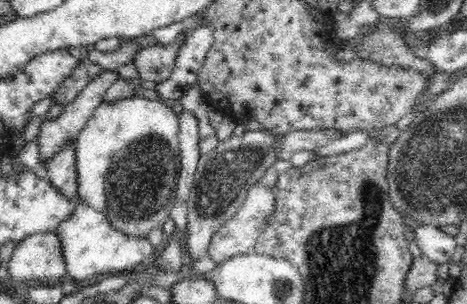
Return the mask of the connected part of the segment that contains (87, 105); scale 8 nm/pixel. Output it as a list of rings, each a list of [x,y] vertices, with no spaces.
[[[106,70],[95,79],[91,80],[91,83],[88,83],[88,86],[70,103],[67,105],[60,116],[43,122],[41,128],[39,129],[39,134],[37,135],[38,140],[38,149],[40,152],[40,158],[46,160],[48,165],[51,163],[52,159],[56,158],[56,155],[59,155],[59,151],[62,150],[62,147],[72,141],[72,143],[80,135],[80,131],[86,127],[88,119],[93,116],[94,111],[103,103],[104,95],[108,92],[108,89],[119,81],[118,71],[109,71]]]

